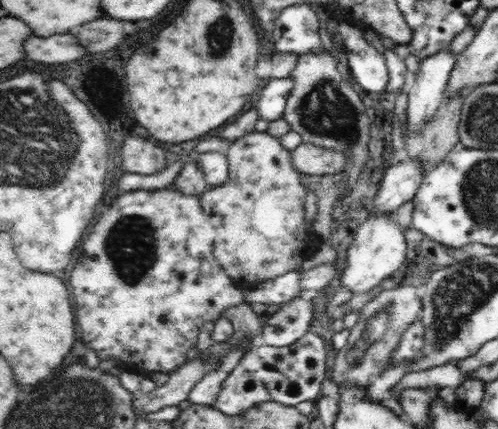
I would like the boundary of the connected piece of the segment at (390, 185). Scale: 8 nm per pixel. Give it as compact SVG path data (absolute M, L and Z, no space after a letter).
M409 158L386 170L380 190L374 200L373 212L394 212L405 202L413 200L422 184L424 169L420 160Z

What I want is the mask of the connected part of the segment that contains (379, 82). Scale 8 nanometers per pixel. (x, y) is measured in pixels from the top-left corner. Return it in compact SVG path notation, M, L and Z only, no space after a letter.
M344 20L333 25L333 33L342 38L348 57L350 74L367 92L386 92L389 72L382 51L363 37L366 30L354 22Z

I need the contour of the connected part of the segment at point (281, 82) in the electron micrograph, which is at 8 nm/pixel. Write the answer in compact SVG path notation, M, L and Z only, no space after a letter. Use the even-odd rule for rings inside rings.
M269 78L268 84L263 84L263 89L258 100L257 109L259 118L275 121L283 118L289 91L293 89L293 78Z

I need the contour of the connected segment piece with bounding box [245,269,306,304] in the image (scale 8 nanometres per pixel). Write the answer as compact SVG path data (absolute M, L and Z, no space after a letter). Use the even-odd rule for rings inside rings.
M306 270L290 271L278 278L265 280L245 294L245 302L281 304L289 302L299 294L299 284Z

